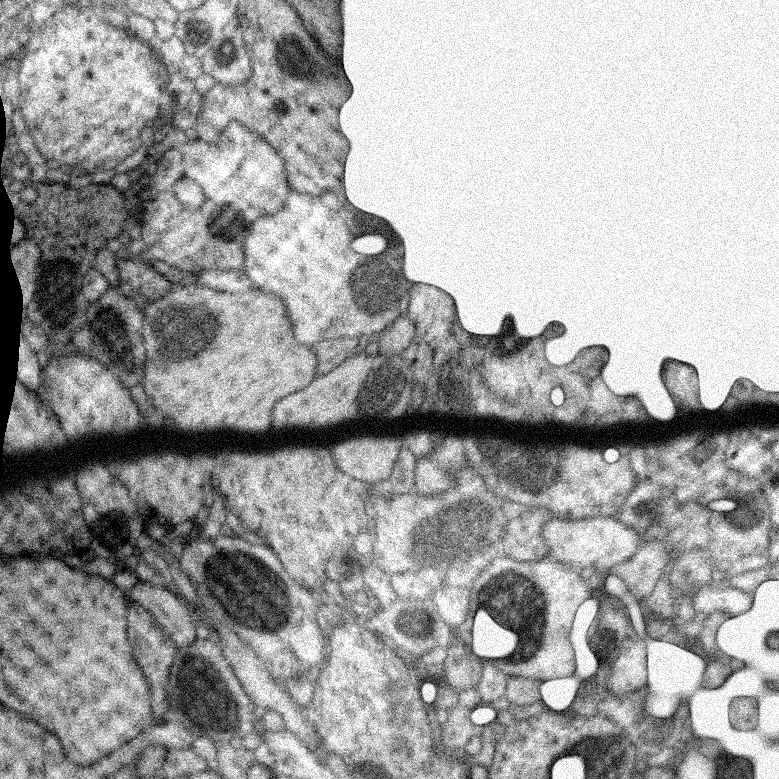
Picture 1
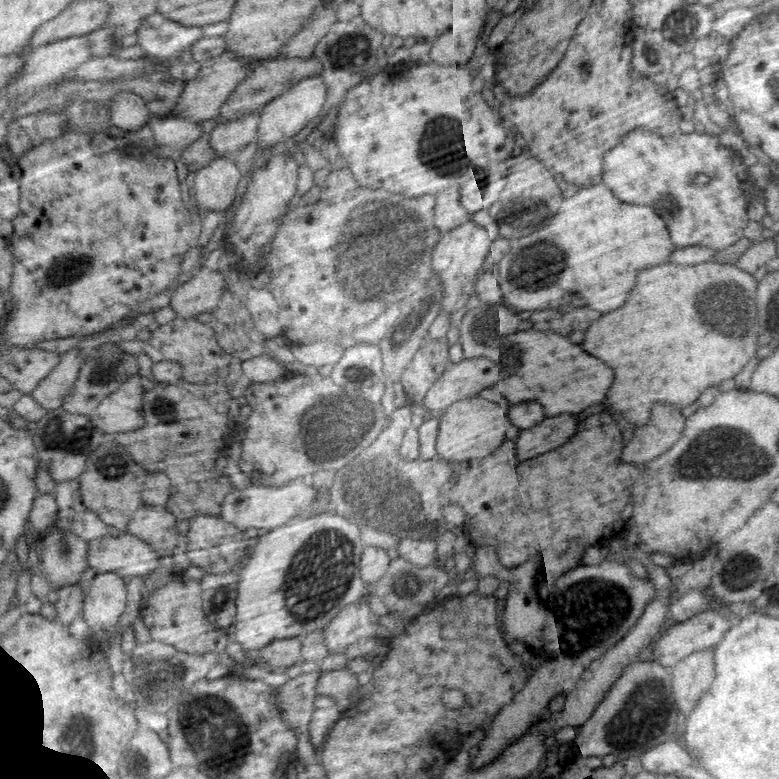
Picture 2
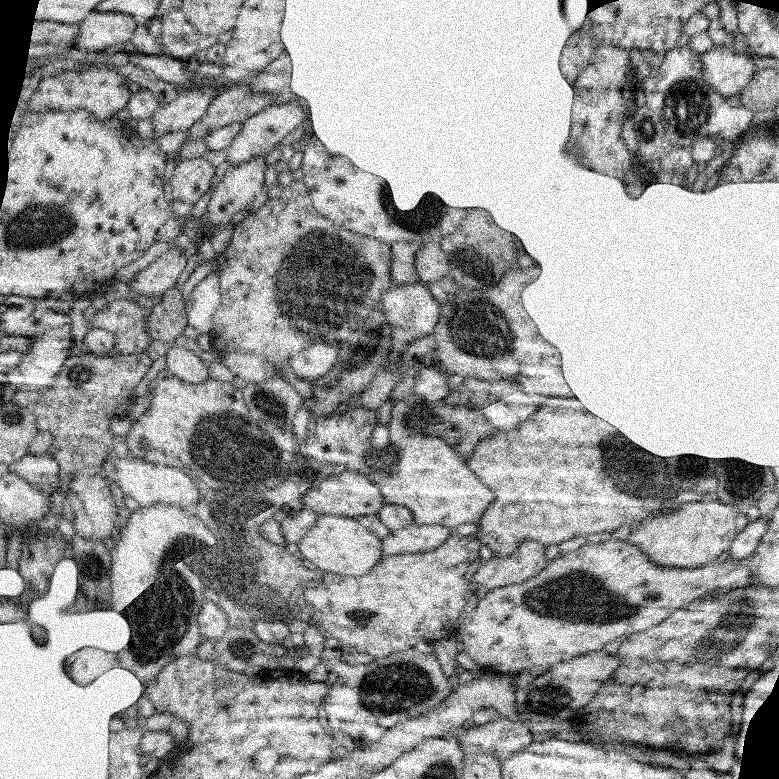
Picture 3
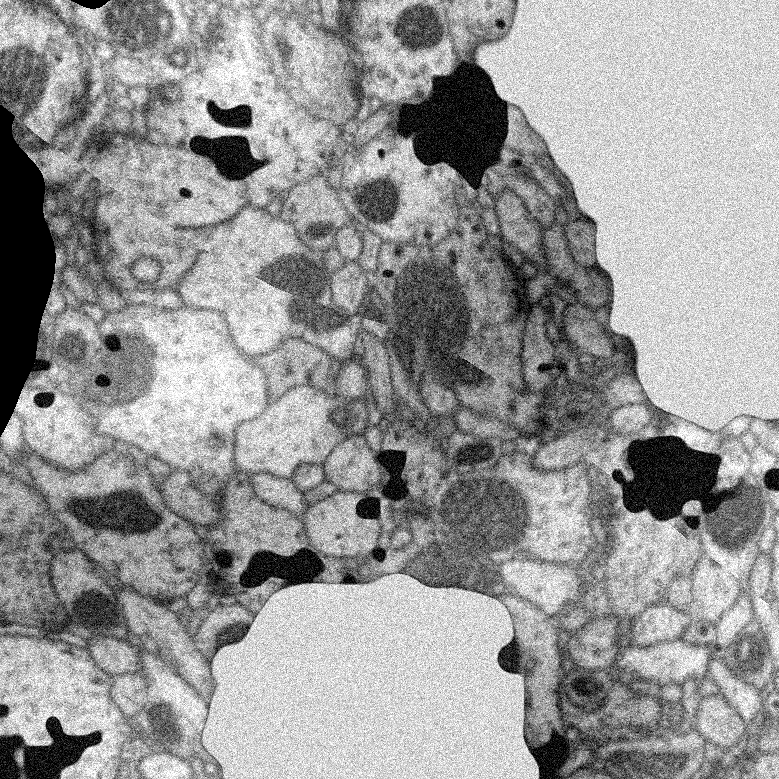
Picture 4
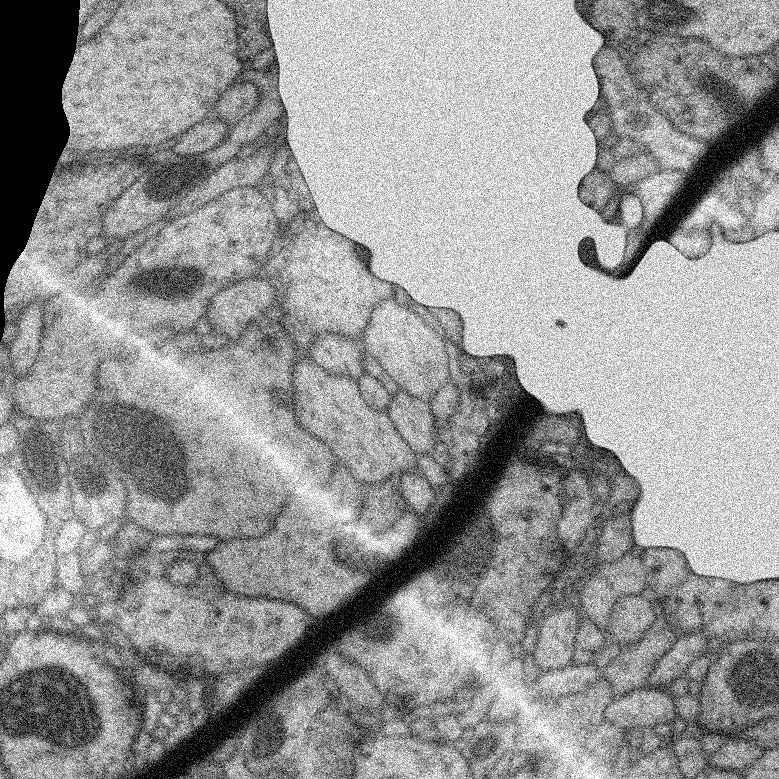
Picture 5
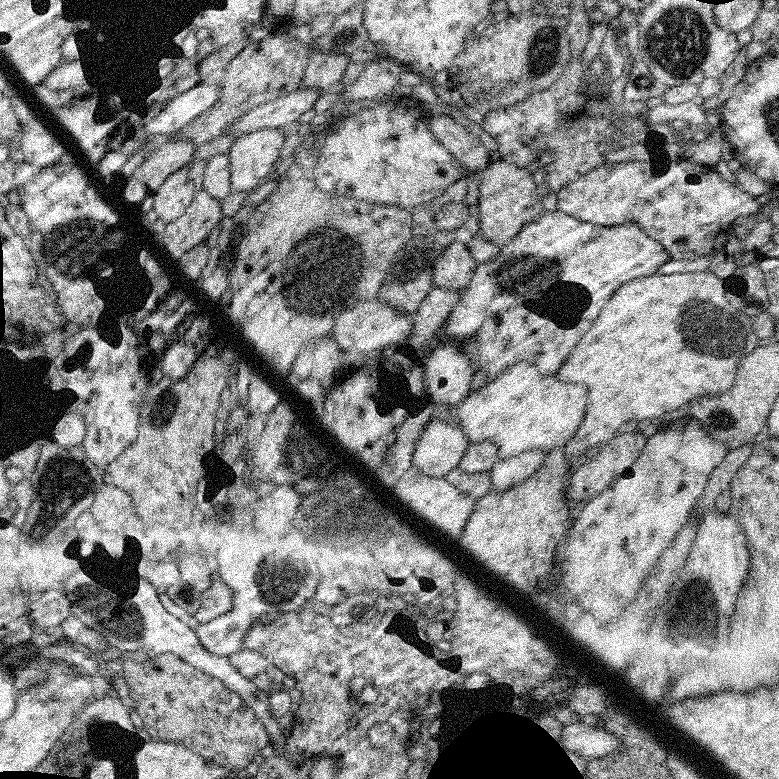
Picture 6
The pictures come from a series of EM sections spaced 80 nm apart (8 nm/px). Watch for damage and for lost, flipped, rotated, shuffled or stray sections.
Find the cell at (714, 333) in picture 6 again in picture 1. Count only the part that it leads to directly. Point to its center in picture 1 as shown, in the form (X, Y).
(221, 359)

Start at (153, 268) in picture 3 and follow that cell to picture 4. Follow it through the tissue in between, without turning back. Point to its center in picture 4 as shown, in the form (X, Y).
(581, 326)

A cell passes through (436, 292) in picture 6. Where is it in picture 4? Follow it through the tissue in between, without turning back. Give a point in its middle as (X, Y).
(378, 370)

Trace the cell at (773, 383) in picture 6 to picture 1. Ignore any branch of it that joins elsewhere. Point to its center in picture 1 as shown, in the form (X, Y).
(89, 405)

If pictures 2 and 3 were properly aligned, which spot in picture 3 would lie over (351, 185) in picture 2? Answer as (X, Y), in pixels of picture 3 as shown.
(302, 206)

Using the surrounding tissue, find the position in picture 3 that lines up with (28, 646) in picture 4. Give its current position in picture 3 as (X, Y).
(601, 760)

